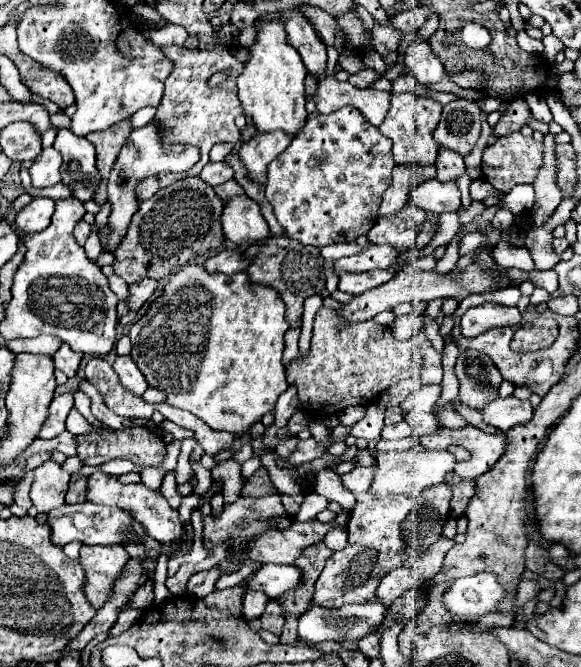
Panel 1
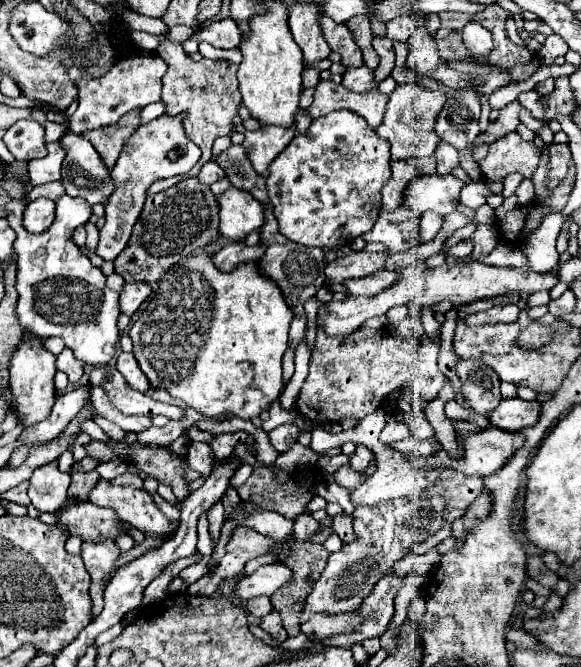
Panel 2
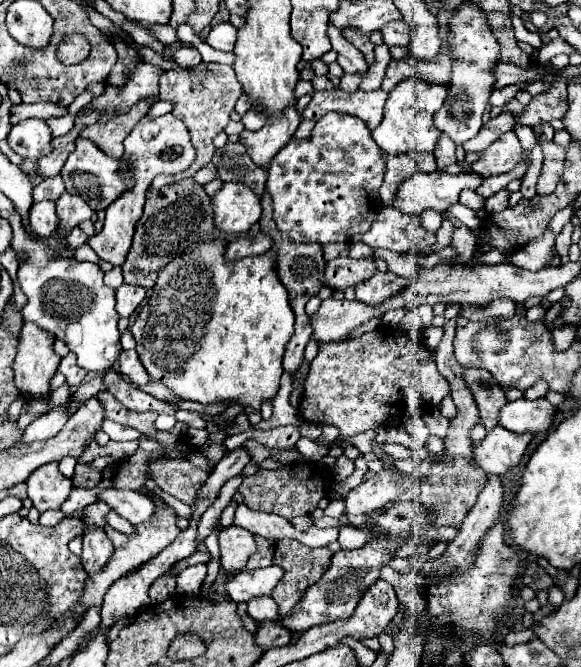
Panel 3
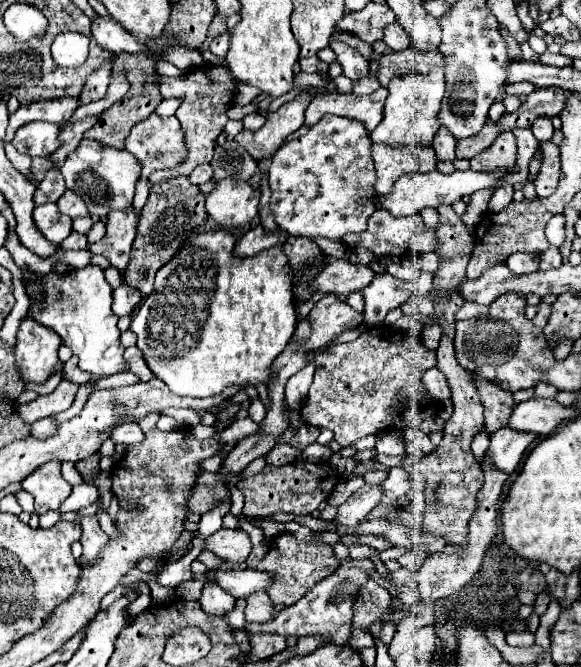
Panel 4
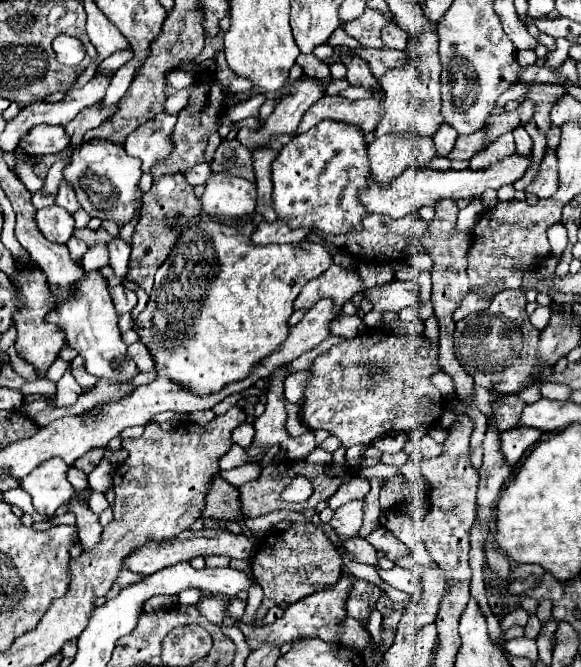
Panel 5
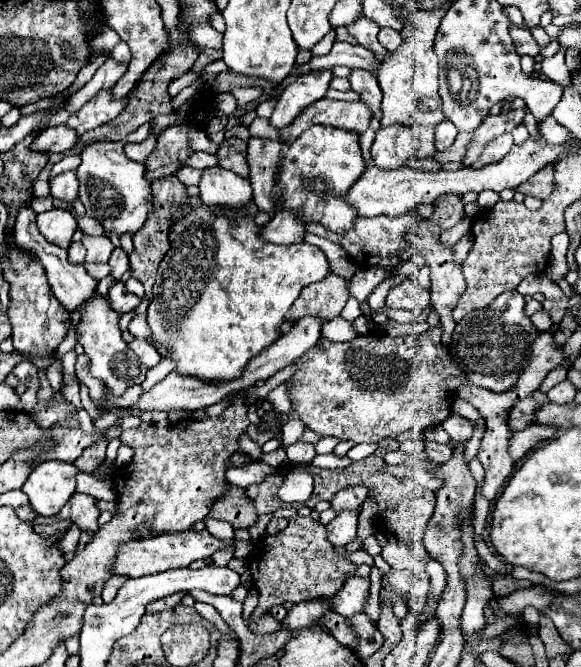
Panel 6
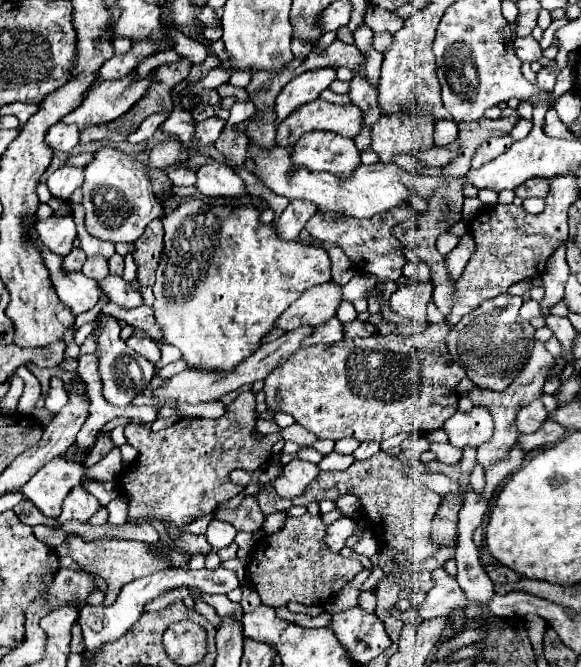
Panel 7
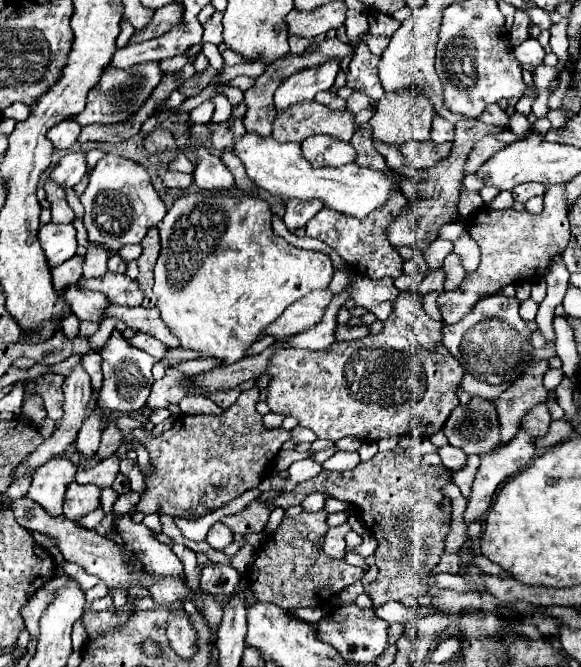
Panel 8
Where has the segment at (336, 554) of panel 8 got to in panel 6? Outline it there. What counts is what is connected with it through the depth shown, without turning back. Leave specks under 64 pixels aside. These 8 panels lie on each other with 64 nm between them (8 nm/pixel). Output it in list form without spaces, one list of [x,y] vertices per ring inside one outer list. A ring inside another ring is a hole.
[[[342,510],[338,516],[326,526],[328,540],[332,544],[350,544],[356,538],[358,530],[358,512],[356,510]]]

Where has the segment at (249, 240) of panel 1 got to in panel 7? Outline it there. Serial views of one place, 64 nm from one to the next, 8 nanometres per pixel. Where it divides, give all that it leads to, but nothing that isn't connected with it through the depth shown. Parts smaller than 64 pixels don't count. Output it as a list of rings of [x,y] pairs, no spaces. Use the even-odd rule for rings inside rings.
[[[222,162],[202,166],[198,172],[196,188],[206,198],[242,198],[248,196],[244,180]]]

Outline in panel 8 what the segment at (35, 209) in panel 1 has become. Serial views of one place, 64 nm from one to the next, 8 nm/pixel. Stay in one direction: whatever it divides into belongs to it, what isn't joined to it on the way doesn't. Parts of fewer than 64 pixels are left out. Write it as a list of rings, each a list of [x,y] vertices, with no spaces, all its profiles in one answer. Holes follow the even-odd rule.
[[[42,224],[38,230],[38,240],[46,254],[48,266],[54,268],[76,254],[76,230],[72,224]]]

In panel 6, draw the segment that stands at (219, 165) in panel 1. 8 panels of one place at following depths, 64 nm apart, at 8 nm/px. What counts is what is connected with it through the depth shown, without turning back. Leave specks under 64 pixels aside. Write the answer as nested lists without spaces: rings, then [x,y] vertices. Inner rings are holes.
[[[184,166],[176,172],[176,176],[182,180],[184,186],[198,186],[200,184],[200,176],[202,176],[204,170],[200,168],[190,168],[190,166]]]

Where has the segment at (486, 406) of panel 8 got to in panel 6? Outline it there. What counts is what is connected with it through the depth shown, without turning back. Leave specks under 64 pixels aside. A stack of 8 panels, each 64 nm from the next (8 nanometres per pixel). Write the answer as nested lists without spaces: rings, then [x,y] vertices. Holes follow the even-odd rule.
[[[450,414],[448,416],[448,420],[444,420],[444,430],[450,434],[450,438],[454,440],[454,442],[464,442],[464,440],[468,440],[470,436],[472,436],[472,424],[464,418],[458,418],[456,414]]]

